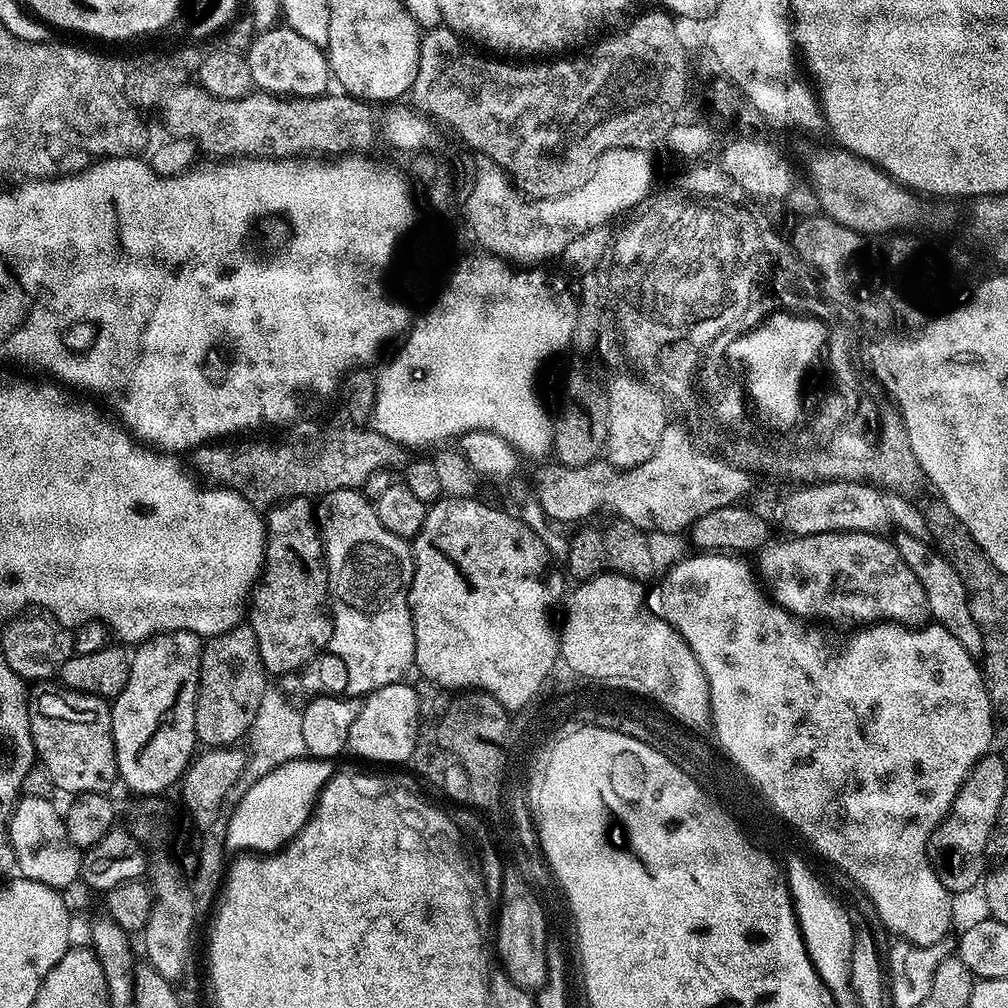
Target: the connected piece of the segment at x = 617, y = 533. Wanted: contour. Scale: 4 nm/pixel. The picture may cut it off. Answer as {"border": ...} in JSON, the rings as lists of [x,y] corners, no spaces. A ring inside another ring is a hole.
{"border":[[[612,518],[609,521],[601,528],[584,528],[577,536],[571,537],[570,554],[566,561],[567,575],[577,576],[575,579],[583,582],[604,572],[617,572],[629,576],[631,580],[648,582],[656,568],[656,556],[648,541],[649,533],[626,520]]]}

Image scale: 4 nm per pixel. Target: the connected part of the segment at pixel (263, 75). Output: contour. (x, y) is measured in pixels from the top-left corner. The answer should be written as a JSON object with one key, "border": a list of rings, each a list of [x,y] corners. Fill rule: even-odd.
{"border":[[[275,26],[256,36],[249,68],[253,85],[273,96],[313,98],[329,91],[330,69],[325,49],[314,42],[306,42],[302,34],[287,26]]]}

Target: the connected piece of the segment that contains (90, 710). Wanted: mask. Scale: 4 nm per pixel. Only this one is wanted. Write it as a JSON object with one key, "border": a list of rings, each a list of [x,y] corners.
{"border":[[[44,682],[33,683],[28,694],[30,734],[39,763],[50,770],[60,792],[111,793],[112,783],[115,785],[118,777],[109,701],[81,692],[48,692],[48,686]]]}

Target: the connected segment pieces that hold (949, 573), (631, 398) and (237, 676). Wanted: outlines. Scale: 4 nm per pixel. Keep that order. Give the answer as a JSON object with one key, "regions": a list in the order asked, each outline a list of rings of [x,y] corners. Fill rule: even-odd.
{"regions":[[[[897,531],[894,536],[894,543],[898,554],[902,554],[902,562],[918,574],[918,582],[922,582],[922,590],[926,590],[926,602],[931,619],[945,628],[974,658],[982,653],[982,634],[978,631],[978,622],[970,615],[970,606],[968,605],[968,595],[966,586],[962,578],[958,578],[958,570],[950,566],[950,562],[943,554],[936,549],[929,541],[919,540],[911,537],[910,534]]],[[[621,374],[612,381],[608,394],[608,439],[606,441],[606,459],[618,468],[634,468],[648,458],[658,448],[664,416],[660,400],[649,392],[634,374]]],[[[241,622],[236,627],[217,636],[207,637],[200,649],[200,688],[196,691],[196,709],[194,726],[196,738],[201,745],[208,748],[226,748],[239,745],[252,730],[254,714],[258,714],[258,705],[262,694],[269,691],[269,677],[264,670],[262,654],[258,654],[258,638],[254,638],[252,625]]]]}

